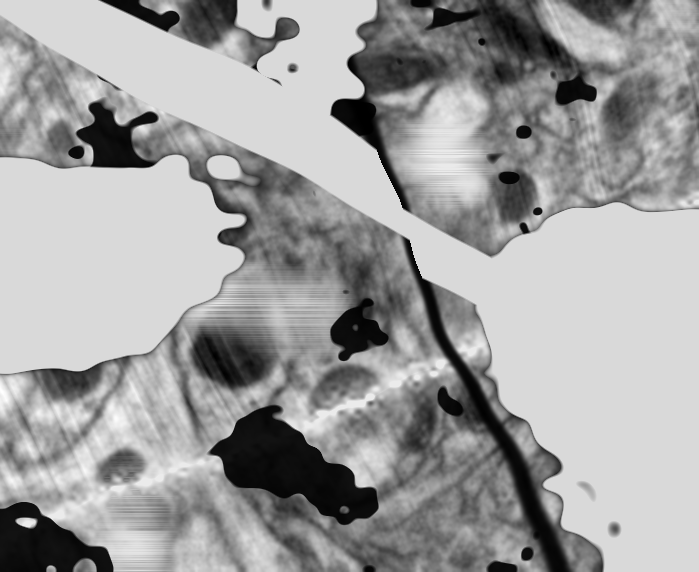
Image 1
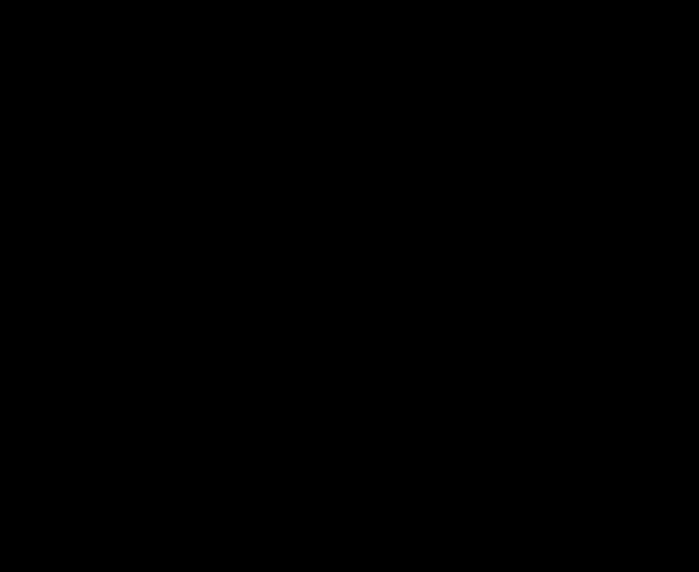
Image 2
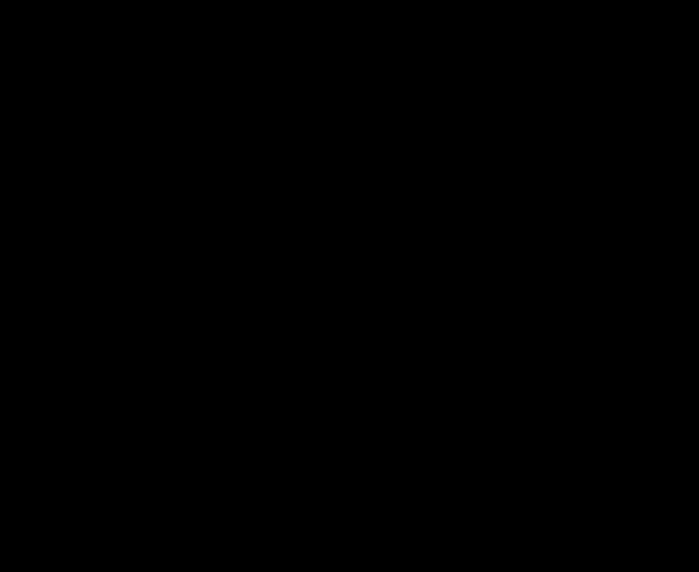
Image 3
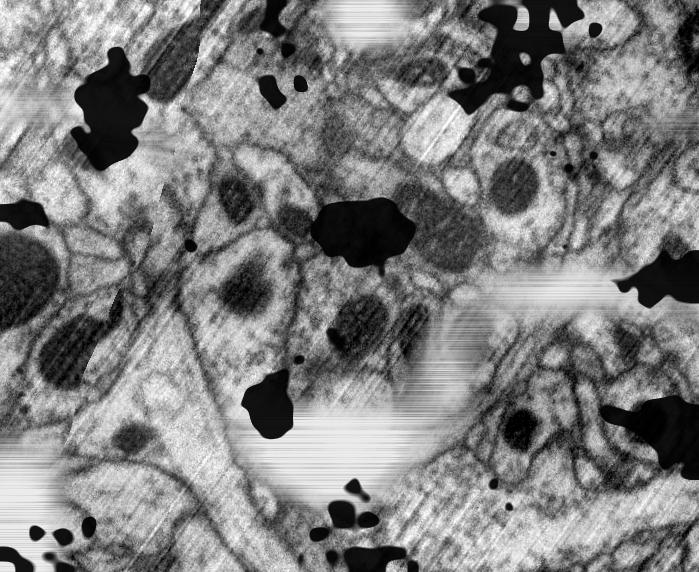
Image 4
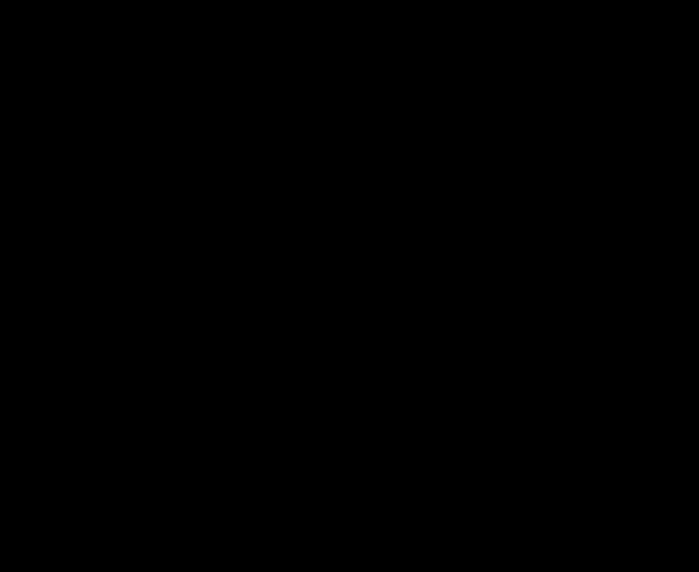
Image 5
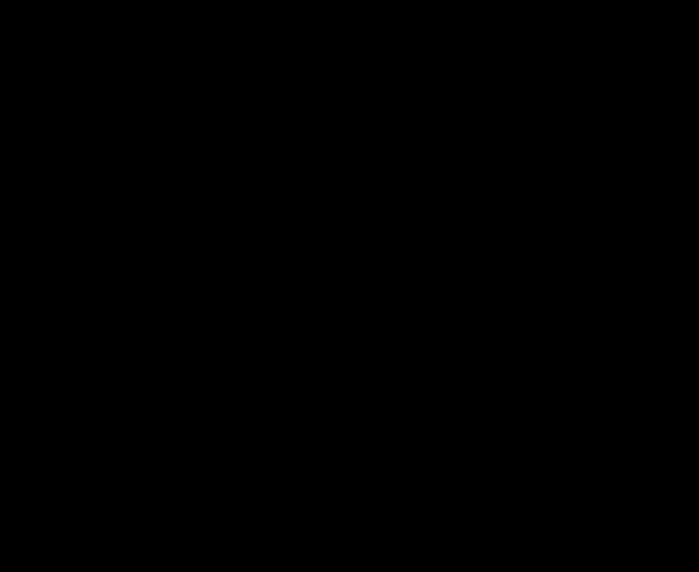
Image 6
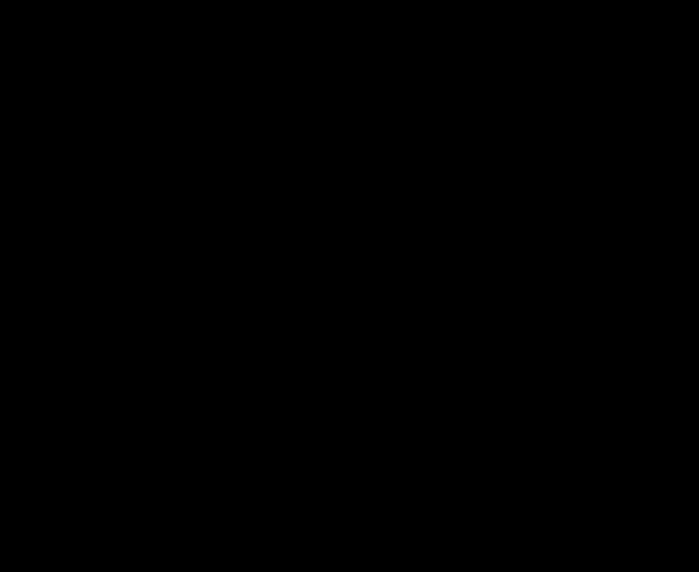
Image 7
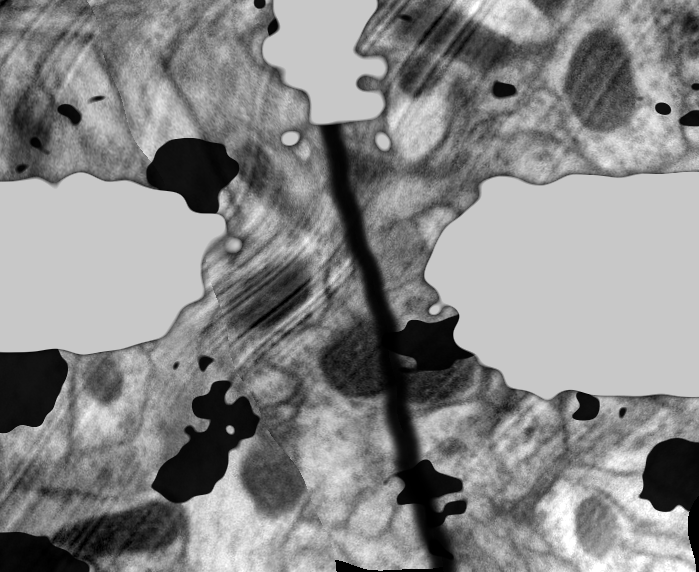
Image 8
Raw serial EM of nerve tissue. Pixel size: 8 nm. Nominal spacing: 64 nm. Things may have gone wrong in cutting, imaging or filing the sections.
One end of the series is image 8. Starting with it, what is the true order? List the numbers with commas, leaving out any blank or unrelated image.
8, 1, 4

